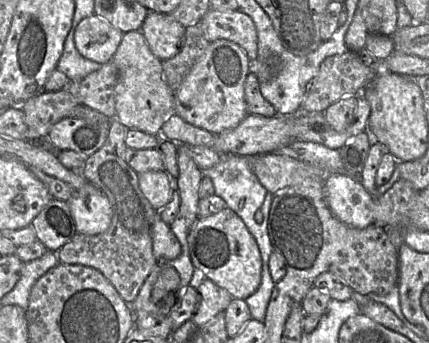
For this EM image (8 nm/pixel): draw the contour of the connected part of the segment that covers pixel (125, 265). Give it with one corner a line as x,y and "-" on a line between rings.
115,118
110,119
108,136
104,144
87,157
81,175
98,187
108,198
113,217
109,228
97,235
76,232
72,239
56,253
60,263
79,264
100,271
115,287
122,299
131,304
156,263
152,251
151,226
159,217
143,195
135,172
124,160
126,128

